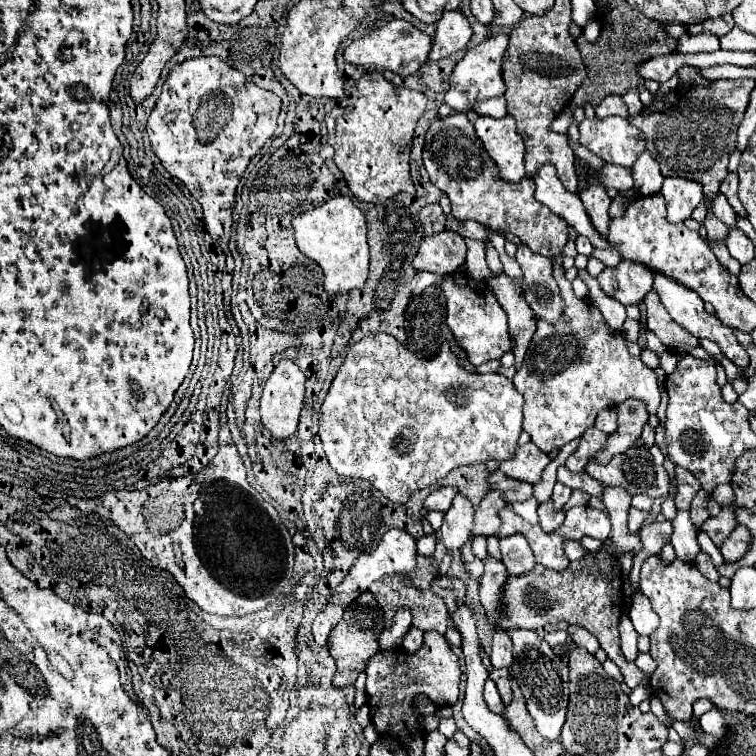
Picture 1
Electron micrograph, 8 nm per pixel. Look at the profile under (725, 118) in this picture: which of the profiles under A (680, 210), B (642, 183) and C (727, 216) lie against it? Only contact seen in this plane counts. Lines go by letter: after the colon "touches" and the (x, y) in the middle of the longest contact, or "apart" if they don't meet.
A: touches (690, 180)
B: touches (656, 162)
C: touches (716, 215)

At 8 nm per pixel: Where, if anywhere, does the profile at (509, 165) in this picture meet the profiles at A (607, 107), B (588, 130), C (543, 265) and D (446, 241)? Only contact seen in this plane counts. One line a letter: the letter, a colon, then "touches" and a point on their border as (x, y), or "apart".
A: apart
B: apart
C: apart
D: apart

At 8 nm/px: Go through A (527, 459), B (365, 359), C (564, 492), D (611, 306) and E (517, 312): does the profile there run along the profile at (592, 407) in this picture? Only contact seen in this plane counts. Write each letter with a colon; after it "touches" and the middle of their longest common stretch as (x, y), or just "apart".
A: touches (539, 448)
B: touches (522, 403)
C: apart
D: touches (602, 316)
E: touches (528, 345)

